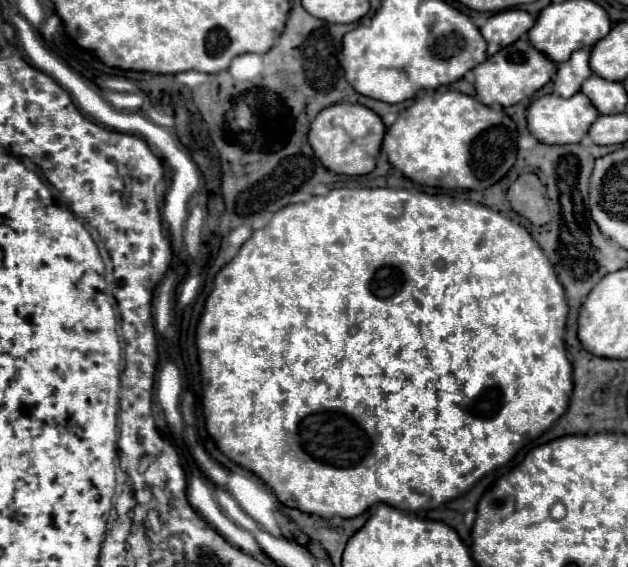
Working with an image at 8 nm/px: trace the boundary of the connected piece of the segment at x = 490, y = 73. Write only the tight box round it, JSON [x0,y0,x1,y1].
[473,36,553,108]

